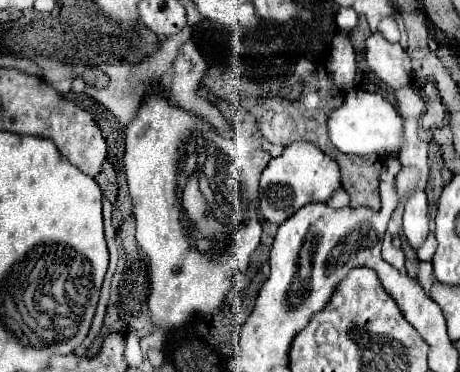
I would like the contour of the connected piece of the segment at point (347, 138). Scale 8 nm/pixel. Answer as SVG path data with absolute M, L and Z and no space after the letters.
M348 91L340 107L328 115L328 135L334 147L350 155L380 155L388 157L400 151L402 145L402 117L400 113L380 95L368 91Z

